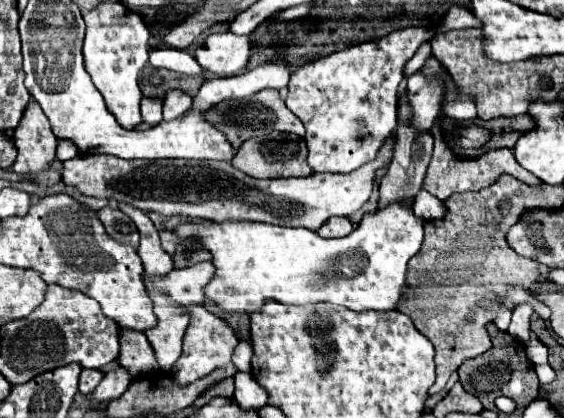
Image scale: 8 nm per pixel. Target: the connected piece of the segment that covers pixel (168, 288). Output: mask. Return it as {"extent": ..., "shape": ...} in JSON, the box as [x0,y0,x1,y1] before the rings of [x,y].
{"extent":[144,260,216,372],"shape":[[[208,260],[208,262],[198,262],[198,264],[182,268],[182,270],[176,268],[176,272],[170,272],[170,274],[154,278],[154,280],[144,276],[148,294],[150,294],[152,302],[154,302],[154,312],[158,316],[158,326],[146,330],[144,334],[146,334],[146,338],[148,338],[154,350],[156,360],[162,372],[170,372],[174,362],[180,358],[182,336],[184,336],[184,330],[188,326],[188,306],[204,302],[204,286],[212,280],[214,270],[216,270],[214,264]]]}

